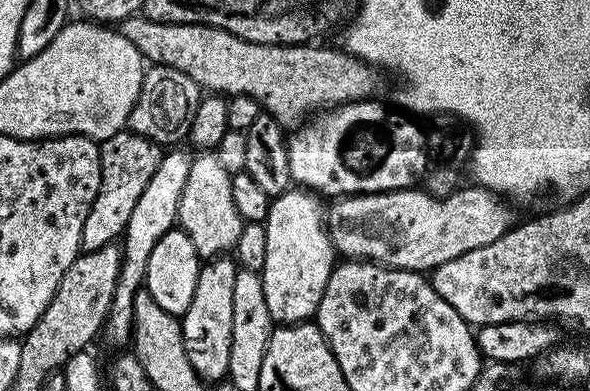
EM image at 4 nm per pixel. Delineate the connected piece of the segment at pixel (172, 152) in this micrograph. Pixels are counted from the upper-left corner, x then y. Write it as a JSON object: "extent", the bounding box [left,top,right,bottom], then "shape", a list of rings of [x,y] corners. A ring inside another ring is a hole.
{"extent":[104,149,194,349],"shape":[[[170,149],[163,154],[160,165],[156,165],[156,173],[152,173],[144,193],[136,201],[132,217],[120,240],[122,252],[120,277],[116,281],[116,293],[112,297],[110,312],[106,317],[104,328],[104,339],[115,343],[118,349],[125,348],[131,342],[134,334],[132,305],[136,301],[136,293],[143,290],[146,282],[148,257],[152,257],[152,249],[156,249],[156,241],[160,241],[160,237],[164,237],[164,233],[175,230],[178,222],[180,193],[184,193],[184,184],[188,181],[188,173],[192,169],[194,160],[191,152],[178,150],[182,149]]]}

